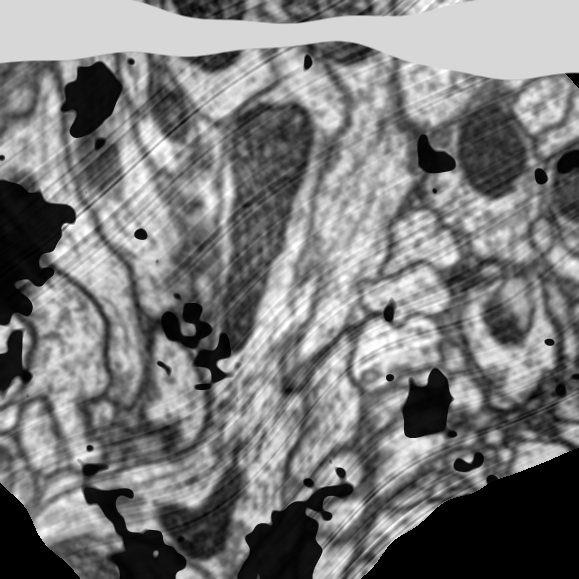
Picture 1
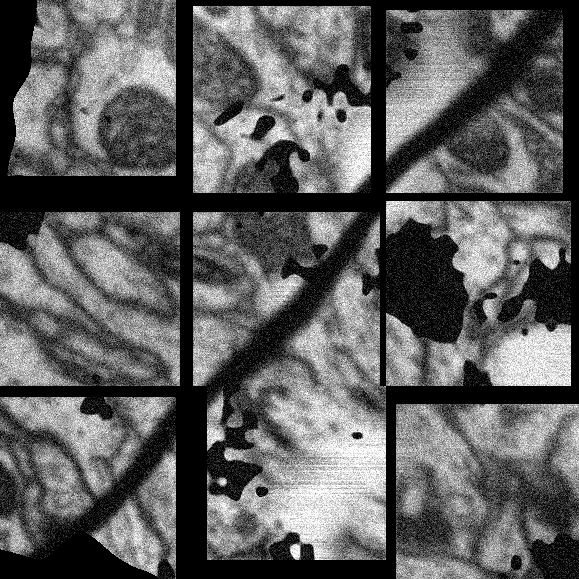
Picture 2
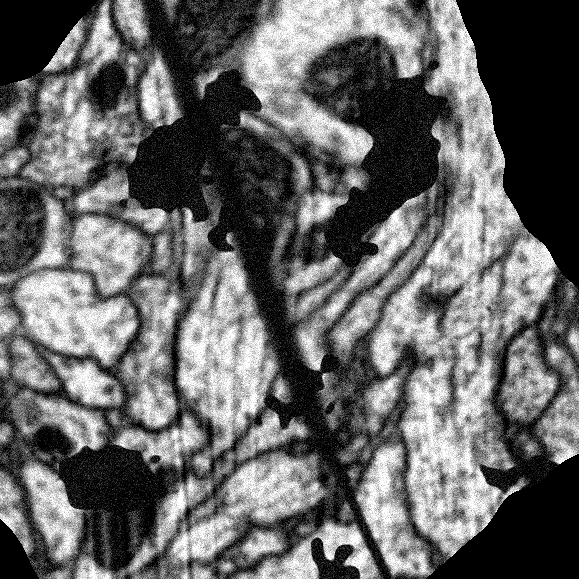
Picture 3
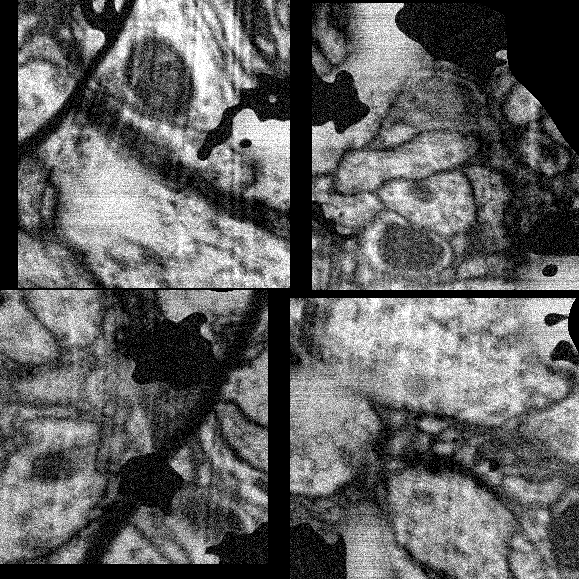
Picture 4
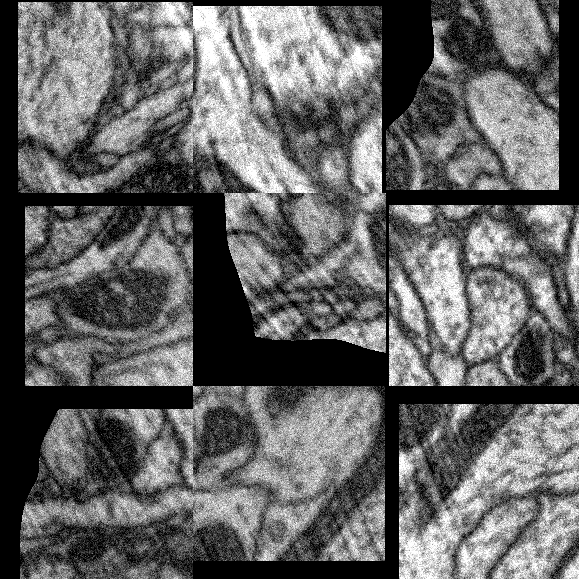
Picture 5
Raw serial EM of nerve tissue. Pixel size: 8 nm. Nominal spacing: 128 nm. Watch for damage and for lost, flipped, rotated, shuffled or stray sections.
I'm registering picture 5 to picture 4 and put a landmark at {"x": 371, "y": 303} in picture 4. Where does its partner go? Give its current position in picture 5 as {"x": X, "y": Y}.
{"x": 565, "y": 378}

